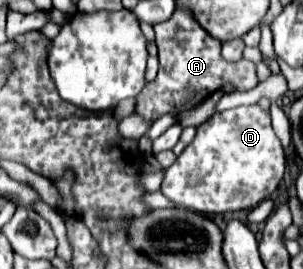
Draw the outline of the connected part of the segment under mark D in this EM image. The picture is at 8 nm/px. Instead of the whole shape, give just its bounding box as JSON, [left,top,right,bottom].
[161,104,285,214]

